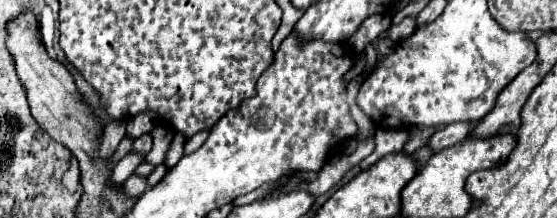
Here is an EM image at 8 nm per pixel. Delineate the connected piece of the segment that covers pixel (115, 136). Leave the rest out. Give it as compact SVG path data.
M122 120L111 121L104 129L99 145L101 159L108 158L117 150L120 141L126 136L126 122Z

